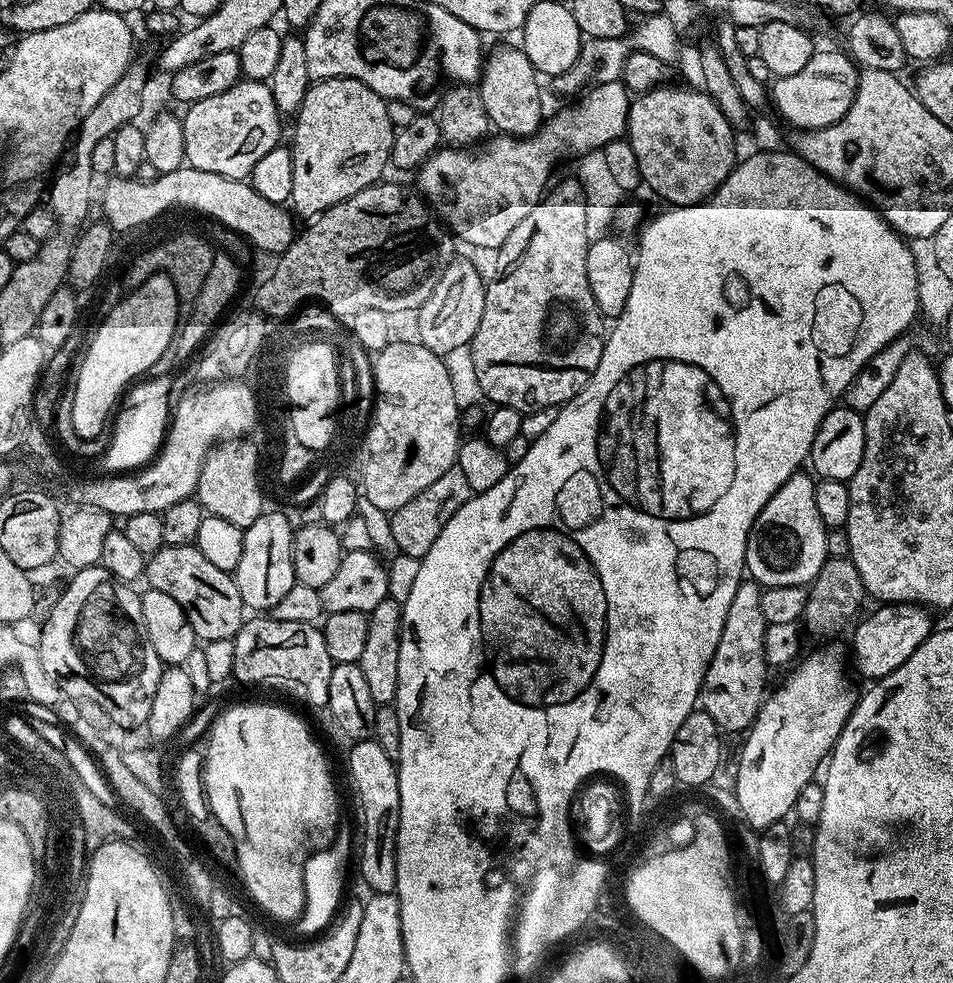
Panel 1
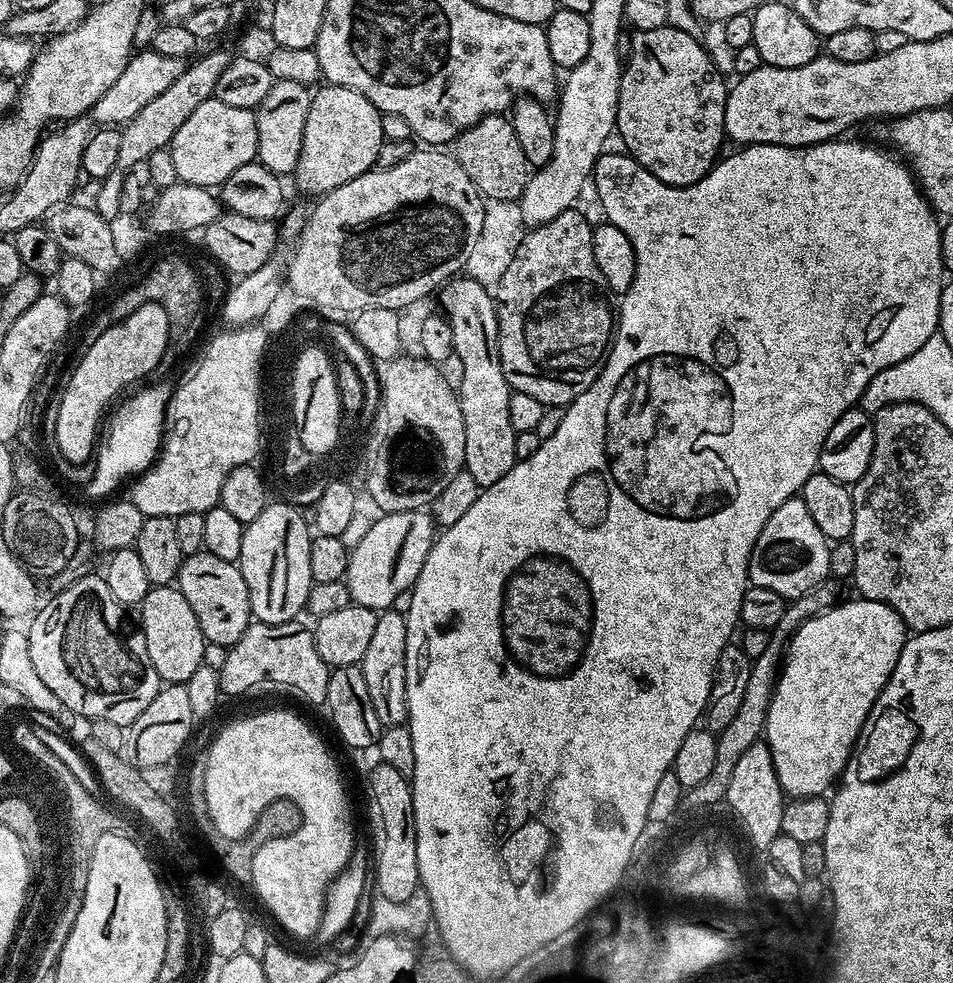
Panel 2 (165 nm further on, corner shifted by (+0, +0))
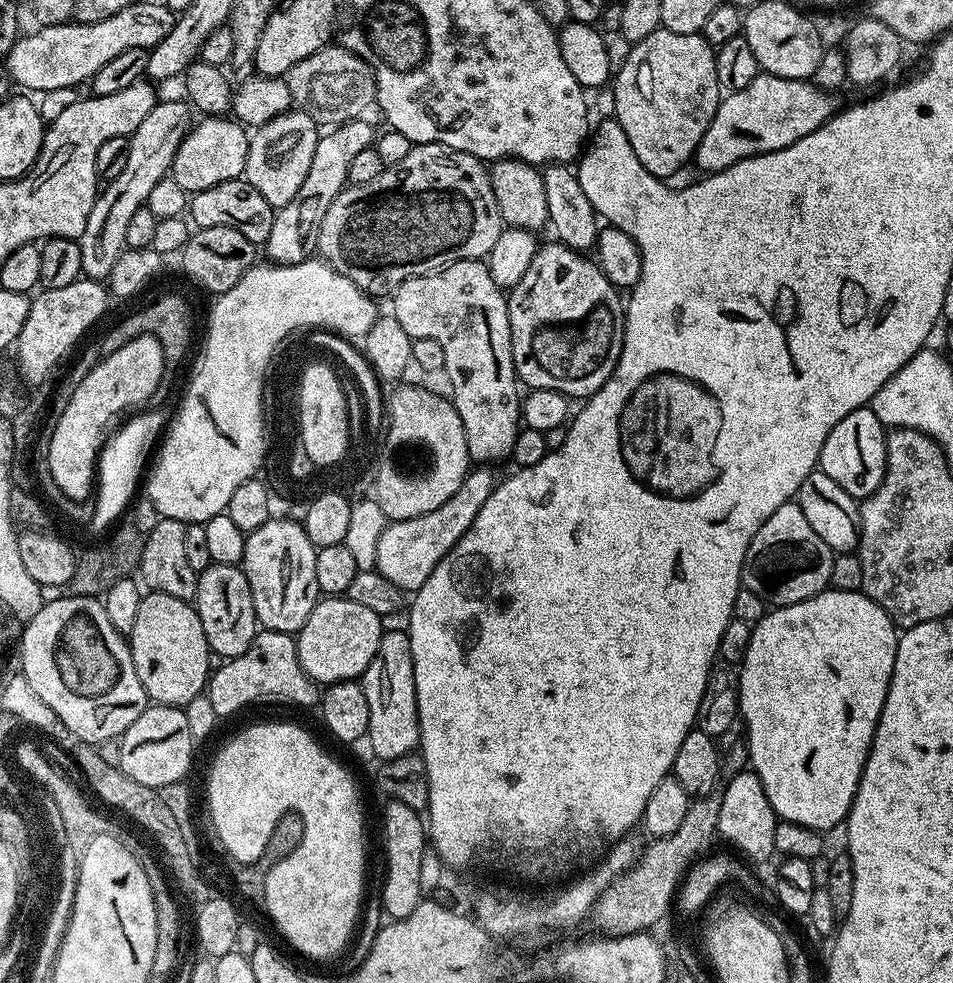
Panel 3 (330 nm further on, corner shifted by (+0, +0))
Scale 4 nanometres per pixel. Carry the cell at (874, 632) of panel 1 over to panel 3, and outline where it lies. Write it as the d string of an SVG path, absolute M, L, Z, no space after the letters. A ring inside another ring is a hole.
M825 590L819 592L817 596L812 596L797 604L773 607L771 610L765 611L764 617L758 623L752 625L750 646L746 646L744 661L738 665L740 674L739 719L742 724L744 720L744 728L748 731L746 747L751 771L755 772L757 778L762 782L762 786L766 790L766 798L780 820L789 820L800 826L813 828L815 832L821 834L827 833L827 828L832 828L835 824L843 825L847 821L848 811L852 809L852 803L862 778L862 770L866 766L868 751L880 721L882 706L886 702L886 694L892 681L897 639L897 625L893 624L892 619L886 614L886 610L882 610L882 606L878 606L878 602L874 602L869 596L864 595L863 591Z

